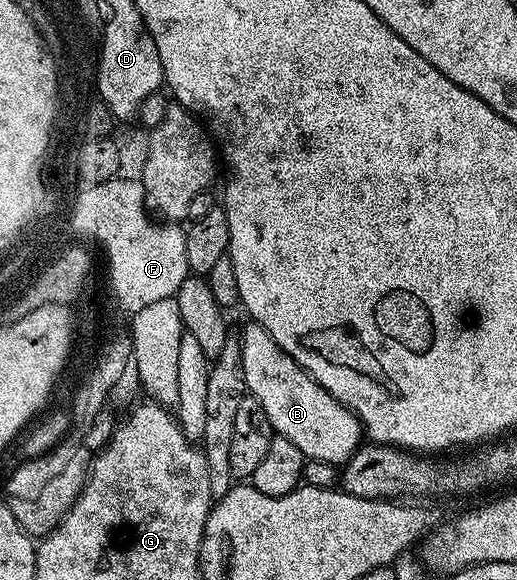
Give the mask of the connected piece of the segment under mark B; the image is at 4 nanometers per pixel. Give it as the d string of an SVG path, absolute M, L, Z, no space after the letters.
M246 323L240 335L240 342L246 392L258 400L260 407L264 407L264 415L268 415L268 423L272 423L275 434L288 439L288 443L296 443L302 456L311 461L323 461L335 467L345 465L347 459L364 441L364 430L358 416L348 407L341 405L335 397L328 395L328 391L320 387L320 383L316 383L316 379L312 379L312 375L304 371L300 363L296 363L296 359L292 359L292 355L285 353L276 343L276 339L272 339L272 335L264 331L264 327Z

